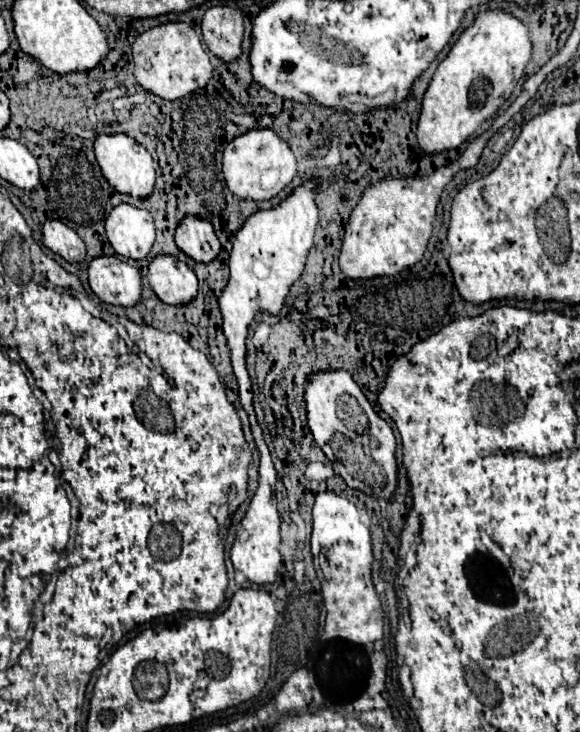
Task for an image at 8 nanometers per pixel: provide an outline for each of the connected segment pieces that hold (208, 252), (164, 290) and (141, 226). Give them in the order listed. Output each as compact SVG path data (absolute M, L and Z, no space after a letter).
M186 215L174 233L176 245L194 261L208 263L220 253L220 241L214 225L198 215Z
M156 255L148 265L148 283L168 305L182 305L196 297L198 279L194 271L172 255Z
M120 203L106 217L106 237L118 255L144 259L154 245L152 215L146 209Z

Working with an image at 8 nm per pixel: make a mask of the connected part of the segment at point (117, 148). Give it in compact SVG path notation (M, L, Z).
M116 133L116 135L98 135L94 141L94 153L96 153L96 161L102 169L104 179L118 191L118 193L126 193L138 199L144 199L152 193L154 189L154 161L150 157L150 153L132 137L124 135L124 133Z

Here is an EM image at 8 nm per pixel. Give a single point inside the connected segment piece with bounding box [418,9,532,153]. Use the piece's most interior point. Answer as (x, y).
(478, 75)

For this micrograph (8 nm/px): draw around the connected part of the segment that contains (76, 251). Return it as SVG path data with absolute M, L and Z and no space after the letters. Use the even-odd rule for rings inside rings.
M48 219L42 225L42 241L52 253L58 253L68 263L80 263L86 259L84 241L58 219Z

